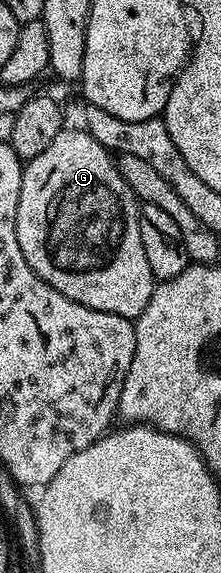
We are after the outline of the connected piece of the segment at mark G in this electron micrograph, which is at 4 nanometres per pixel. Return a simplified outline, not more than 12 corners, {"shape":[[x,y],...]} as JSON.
{"shape":[[64,127],[23,164],[28,267],[136,319],[156,284],[117,160]]}

